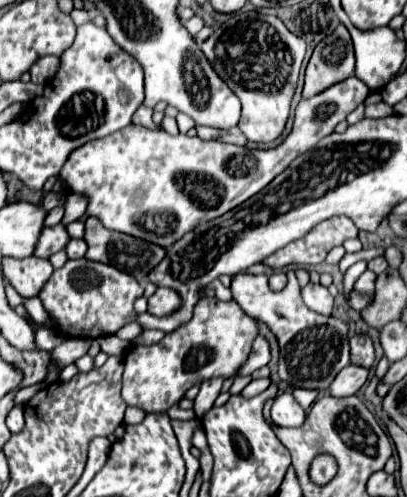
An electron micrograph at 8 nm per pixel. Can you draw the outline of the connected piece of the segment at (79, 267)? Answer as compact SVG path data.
M86 258L68 260L44 284L40 300L56 324L56 330L68 338L100 338L116 334L122 326L136 320L134 302L144 294L140 282L108 264L90 262Z

